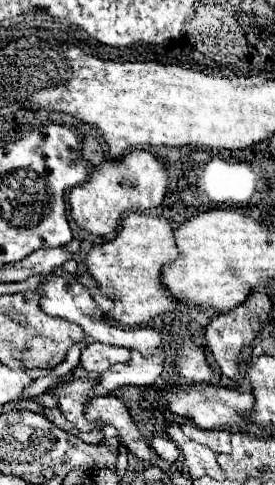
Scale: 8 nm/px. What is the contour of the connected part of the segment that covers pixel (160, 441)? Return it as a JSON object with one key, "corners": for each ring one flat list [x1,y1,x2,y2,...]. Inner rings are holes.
{"corners":[[155,433,155,437,153,437,151,445,153,445,155,453,159,455,159,459,163,459,163,461,175,463,175,461,177,461,177,457,181,455,181,451,177,451,177,445,175,445,169,437,165,437,163,433]]}

